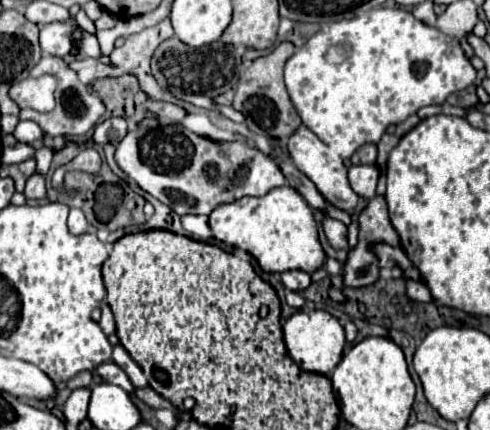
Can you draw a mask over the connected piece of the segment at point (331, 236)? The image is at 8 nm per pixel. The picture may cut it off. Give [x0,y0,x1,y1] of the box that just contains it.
[323,219,347,249]

